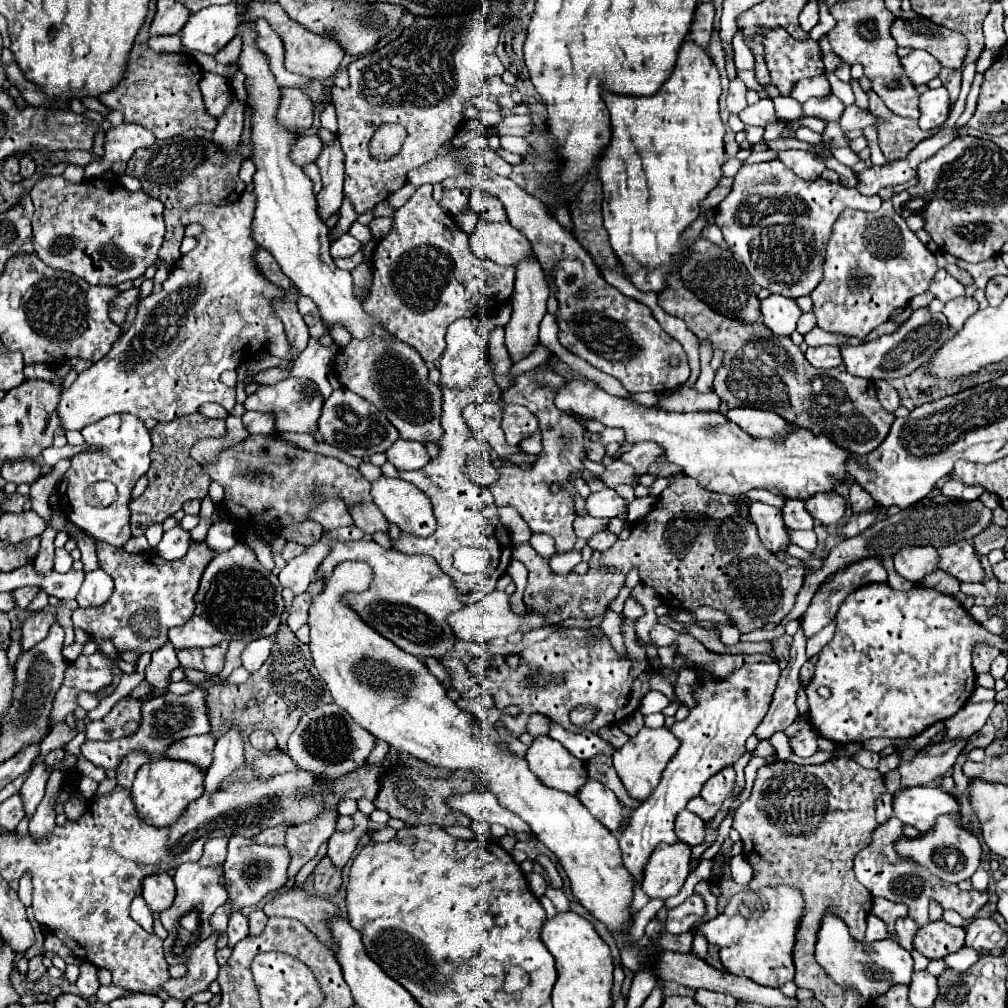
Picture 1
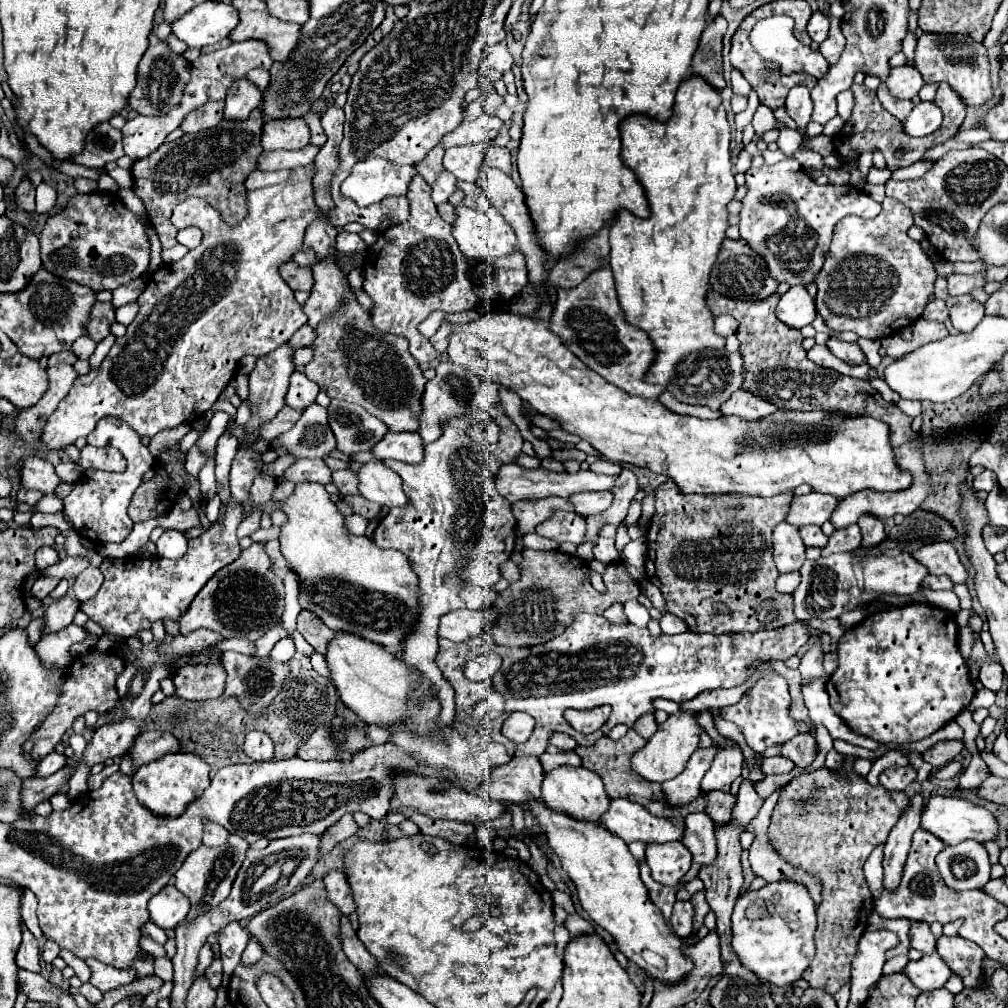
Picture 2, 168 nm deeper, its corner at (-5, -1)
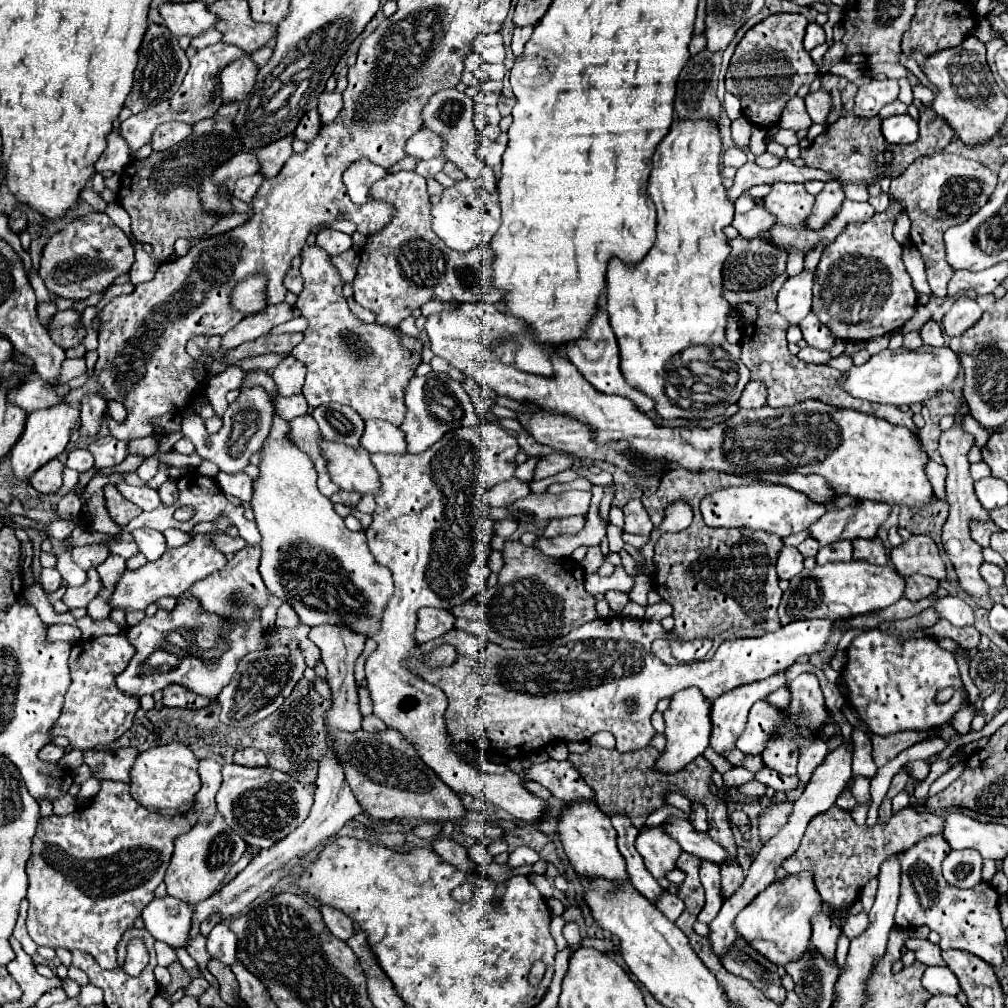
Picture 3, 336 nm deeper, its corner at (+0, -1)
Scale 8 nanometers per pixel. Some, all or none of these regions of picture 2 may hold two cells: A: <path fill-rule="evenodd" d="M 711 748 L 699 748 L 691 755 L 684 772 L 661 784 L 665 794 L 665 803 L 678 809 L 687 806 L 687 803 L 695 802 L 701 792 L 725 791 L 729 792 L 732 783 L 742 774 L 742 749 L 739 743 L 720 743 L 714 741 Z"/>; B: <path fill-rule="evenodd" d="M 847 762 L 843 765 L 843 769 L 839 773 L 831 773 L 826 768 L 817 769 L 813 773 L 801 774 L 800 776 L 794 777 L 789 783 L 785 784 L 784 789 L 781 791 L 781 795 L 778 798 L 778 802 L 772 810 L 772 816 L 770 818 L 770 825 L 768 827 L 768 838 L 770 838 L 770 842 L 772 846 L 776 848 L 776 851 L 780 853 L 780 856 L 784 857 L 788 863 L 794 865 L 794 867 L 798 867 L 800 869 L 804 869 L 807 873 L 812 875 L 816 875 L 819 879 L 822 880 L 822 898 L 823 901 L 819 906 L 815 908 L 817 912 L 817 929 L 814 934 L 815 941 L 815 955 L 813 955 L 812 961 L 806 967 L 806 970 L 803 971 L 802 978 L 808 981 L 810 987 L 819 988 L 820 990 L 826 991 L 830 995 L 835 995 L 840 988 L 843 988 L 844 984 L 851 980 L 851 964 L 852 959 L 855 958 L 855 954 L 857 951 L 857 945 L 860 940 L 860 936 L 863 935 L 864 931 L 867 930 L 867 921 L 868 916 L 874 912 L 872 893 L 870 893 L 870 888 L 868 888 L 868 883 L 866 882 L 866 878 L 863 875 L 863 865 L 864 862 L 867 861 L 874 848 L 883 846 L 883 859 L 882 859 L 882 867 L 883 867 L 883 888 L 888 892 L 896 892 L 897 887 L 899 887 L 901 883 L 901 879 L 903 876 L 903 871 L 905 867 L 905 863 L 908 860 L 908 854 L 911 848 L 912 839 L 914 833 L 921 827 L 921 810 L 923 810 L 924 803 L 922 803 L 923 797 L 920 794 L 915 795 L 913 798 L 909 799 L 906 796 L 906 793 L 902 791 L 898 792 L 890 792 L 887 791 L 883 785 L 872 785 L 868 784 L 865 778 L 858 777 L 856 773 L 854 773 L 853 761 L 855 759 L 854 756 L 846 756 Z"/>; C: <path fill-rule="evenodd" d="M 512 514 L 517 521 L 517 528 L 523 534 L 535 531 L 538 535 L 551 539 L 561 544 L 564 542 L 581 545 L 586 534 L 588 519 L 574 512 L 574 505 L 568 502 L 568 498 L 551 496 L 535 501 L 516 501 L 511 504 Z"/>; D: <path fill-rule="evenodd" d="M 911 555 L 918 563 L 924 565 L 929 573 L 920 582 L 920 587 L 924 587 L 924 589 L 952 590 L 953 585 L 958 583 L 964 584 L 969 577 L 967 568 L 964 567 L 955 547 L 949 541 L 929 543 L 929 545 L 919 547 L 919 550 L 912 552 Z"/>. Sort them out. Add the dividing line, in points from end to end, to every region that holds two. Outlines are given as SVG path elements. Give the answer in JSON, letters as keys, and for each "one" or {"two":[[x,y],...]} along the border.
{"A":{"two":[[714,745],[714,756],[710,760],[710,765],[700,781],[701,791]]},"B":{"two":[[909,799],[907,806],[888,832],[883,846]]},"C":{"two":[[573,512],[556,511],[543,520],[535,530]]},"D":{"two":[[929,574],[945,574],[955,583]]}}

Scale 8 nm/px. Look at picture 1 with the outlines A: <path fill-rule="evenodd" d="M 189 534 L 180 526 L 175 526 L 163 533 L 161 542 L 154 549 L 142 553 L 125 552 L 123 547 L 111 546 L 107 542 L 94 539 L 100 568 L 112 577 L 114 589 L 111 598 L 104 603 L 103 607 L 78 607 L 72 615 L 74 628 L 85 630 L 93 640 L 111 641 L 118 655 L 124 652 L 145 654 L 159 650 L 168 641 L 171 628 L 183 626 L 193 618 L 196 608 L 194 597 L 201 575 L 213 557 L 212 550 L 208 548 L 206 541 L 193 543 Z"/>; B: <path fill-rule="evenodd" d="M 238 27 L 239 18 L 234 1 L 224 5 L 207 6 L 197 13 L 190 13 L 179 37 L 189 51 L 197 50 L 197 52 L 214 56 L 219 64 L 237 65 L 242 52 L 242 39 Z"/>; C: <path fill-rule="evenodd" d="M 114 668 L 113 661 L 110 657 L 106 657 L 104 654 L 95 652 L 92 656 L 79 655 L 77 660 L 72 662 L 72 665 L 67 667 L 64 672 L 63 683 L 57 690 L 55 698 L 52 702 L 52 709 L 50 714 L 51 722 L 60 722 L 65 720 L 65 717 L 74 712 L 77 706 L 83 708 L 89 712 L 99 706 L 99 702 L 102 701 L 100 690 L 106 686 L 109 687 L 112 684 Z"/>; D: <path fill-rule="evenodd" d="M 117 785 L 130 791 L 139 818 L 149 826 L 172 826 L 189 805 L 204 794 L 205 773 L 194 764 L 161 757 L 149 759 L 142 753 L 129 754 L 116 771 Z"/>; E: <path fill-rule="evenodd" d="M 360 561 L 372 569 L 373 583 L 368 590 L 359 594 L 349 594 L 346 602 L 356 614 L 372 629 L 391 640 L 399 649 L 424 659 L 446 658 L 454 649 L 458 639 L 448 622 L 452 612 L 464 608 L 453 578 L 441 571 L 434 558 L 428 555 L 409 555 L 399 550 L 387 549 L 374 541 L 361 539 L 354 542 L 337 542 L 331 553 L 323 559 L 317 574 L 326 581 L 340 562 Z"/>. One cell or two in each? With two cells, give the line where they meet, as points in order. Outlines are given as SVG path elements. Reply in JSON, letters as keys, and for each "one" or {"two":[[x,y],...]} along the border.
{"A":{"two":[[192,542],[188,550],[181,557],[174,560],[168,560],[159,556],[154,549]]},"B":{"two":[[238,31],[227,44],[215,56]]},"C":{"two":[[97,693],[83,690],[77,696],[78,705]]},"D":{"two":[[150,760],[146,761],[136,771],[130,790]]},"E":"one"}

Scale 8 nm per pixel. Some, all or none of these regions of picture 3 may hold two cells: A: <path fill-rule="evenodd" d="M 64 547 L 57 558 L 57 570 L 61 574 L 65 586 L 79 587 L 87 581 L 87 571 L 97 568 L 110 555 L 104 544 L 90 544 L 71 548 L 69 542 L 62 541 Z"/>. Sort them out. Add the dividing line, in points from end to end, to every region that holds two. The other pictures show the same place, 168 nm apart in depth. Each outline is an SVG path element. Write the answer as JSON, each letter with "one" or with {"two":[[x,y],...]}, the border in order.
{"A":{"two":[[72,548],[69,553],[70,558],[86,571]]}}

